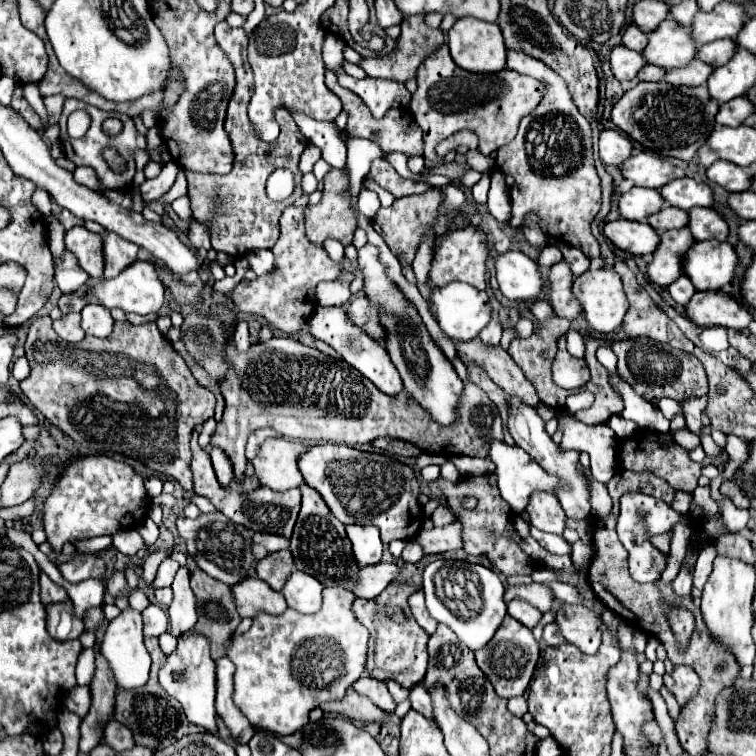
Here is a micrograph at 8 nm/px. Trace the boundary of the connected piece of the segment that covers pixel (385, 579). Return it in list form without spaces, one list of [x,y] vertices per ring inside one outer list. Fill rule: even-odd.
[[[380,563],[362,567],[352,583],[352,593],[360,599],[374,599],[380,595],[388,583],[392,583],[398,575],[396,563]]]

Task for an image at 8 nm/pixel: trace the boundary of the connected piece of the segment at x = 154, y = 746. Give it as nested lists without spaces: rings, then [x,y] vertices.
[[[148,637],[144,639],[146,647],[148,647],[148,653],[152,657],[152,669],[150,669],[150,679],[144,687],[140,689],[132,689],[132,691],[120,691],[116,693],[116,703],[114,703],[114,719],[128,725],[128,729],[132,731],[134,735],[134,743],[136,745],[142,745],[142,747],[148,747],[152,751],[158,751],[158,749],[164,749],[168,745],[172,745],[174,741],[178,741],[180,737],[184,735],[190,735],[190,733],[204,733],[206,729],[204,727],[198,727],[198,725],[192,725],[188,723],[188,719],[184,717],[182,709],[180,709],[180,703],[176,699],[172,699],[158,683],[158,669],[164,665],[164,653],[162,649],[158,647],[158,639],[156,637]]]

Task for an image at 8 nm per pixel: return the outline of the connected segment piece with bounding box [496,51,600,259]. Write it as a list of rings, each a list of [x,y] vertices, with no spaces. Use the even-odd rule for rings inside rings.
[[[508,51],[508,69],[518,71],[522,75],[530,75],[538,79],[544,85],[544,95],[540,105],[534,109],[530,117],[524,117],[520,121],[518,135],[512,143],[498,149],[496,165],[500,171],[510,173],[514,177],[514,185],[510,187],[510,203],[512,203],[512,219],[510,225],[520,227],[528,213],[536,213],[540,219],[540,229],[548,233],[554,239],[562,239],[564,243],[580,249],[586,257],[600,257],[600,247],[594,235],[590,233],[590,223],[600,211],[600,177],[594,169],[592,159],[592,131],[590,123],[578,113],[576,105],[572,103],[572,97],[564,85],[564,79],[560,79],[552,69],[548,69],[542,61],[536,61],[534,57],[528,57],[526,53]]]

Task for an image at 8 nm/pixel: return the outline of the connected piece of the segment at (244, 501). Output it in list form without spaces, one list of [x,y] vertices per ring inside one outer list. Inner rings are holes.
[[[192,435],[192,473],[194,473],[194,493],[206,497],[220,513],[224,513],[232,523],[238,523],[254,533],[274,533],[290,539],[292,527],[296,523],[298,511],[300,511],[300,489],[288,489],[284,493],[270,491],[264,487],[258,487],[254,491],[236,491],[230,487],[222,487],[216,479],[210,455],[198,445],[198,435]]]

